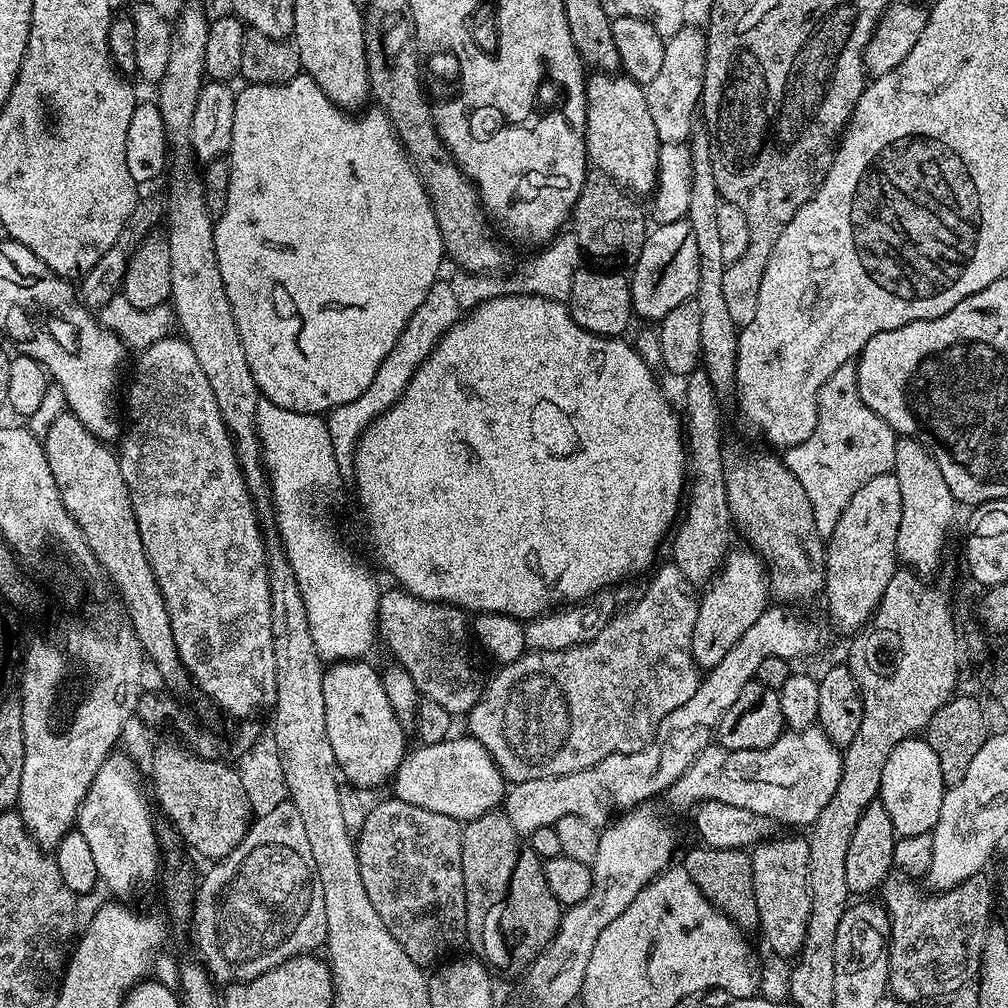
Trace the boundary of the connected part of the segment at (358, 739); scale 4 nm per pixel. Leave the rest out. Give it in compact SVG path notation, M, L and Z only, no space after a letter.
M361 658L333 663L322 678L322 702L326 702L326 738L330 738L330 750L334 750L339 775L349 785L375 790L379 784L387 785L395 777L406 755L406 733L390 706L390 698L386 698L383 675L368 662Z

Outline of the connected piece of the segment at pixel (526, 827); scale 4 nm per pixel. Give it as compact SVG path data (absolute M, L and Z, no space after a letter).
M788 606L765 608L758 622L754 622L754 626L750 626L750 630L746 630L734 646L730 646L726 658L722 658L718 666L707 669L698 690L694 690L694 698L671 712L661 722L656 738L642 750L630 754L610 754L610 758L602 758L602 762L586 770L578 770L578 774L534 778L530 782L512 784L503 799L504 815L510 818L514 830L530 834L539 828L553 827L558 818L566 818L566 814L578 814L578 818L586 818L586 822L604 826L617 814L639 809L643 800L659 792L660 795L667 793L672 784L686 774L694 758L709 748L726 710L734 706L738 694L742 694L742 686L756 679L758 665L765 658L781 656L784 660L795 662L799 656L808 656L819 648L820 628L814 621L799 616Z

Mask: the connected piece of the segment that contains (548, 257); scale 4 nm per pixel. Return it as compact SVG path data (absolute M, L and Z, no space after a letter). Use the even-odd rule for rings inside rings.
M571 230L557 235L533 260L522 265L508 284L459 284L451 283L451 290L458 298L461 311L469 312L484 300L493 300L500 296L527 294L530 296L545 296L551 300L567 301L570 288L574 286L574 274L582 267L582 253L578 238Z

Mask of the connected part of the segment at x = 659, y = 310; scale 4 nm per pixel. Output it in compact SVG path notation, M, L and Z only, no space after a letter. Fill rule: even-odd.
M687 219L653 227L644 238L642 254L631 269L632 310L644 322L663 320L674 306L693 299L698 290L698 242Z

